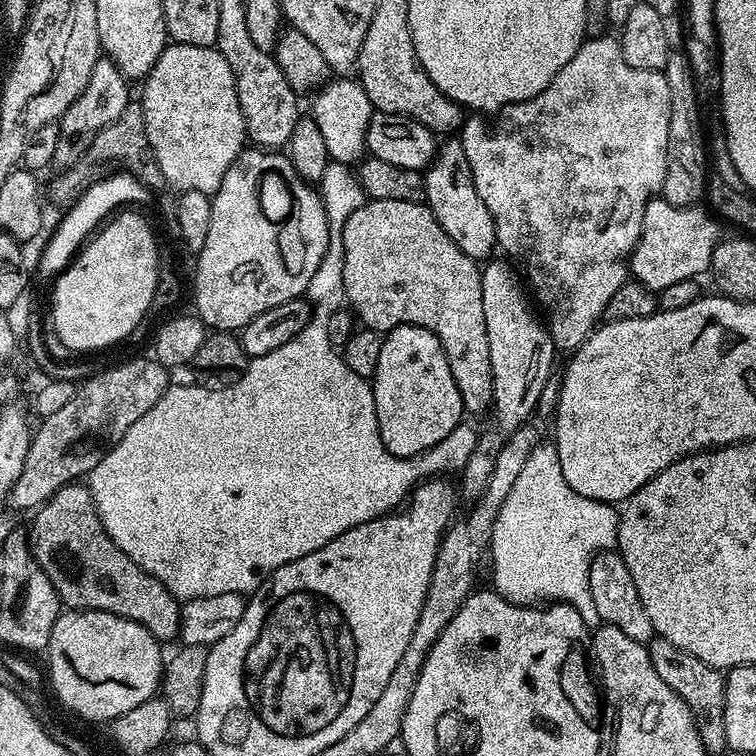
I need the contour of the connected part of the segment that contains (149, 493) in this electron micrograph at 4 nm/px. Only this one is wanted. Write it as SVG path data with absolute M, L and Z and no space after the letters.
M313 315L299 336L286 342L286 346L278 346L278 350L270 350L265 356L251 357L240 379L233 380L226 388L210 388L199 383L168 387L158 402L154 402L154 406L150 406L150 410L146 410L146 414L142 414L142 418L130 426L130 430L122 433L113 443L116 445L105 456L101 455L91 468L90 491L106 534L110 534L114 546L118 546L122 554L146 570L146 574L158 578L158 582L162 582L162 586L166 586L166 590L170 590L177 600L183 602L194 598L214 598L218 594L231 592L255 592L271 572L278 570L278 566L286 566L286 562L294 562L298 558L306 558L306 554L314 554L314 550L322 550L326 542L338 538L338 534L346 534L346 530L362 522L370 522L397 511L417 484L447 473L444 472L447 468L461 470L474 450L477 433L472 433L468 422L461 422L454 430L450 430L446 438L442 438L442 442L438 442L438 446L426 450L420 456L413 458L390 454L378 430L371 383L346 366L343 355L330 342L330 334L326 334L327 324L327 315Z

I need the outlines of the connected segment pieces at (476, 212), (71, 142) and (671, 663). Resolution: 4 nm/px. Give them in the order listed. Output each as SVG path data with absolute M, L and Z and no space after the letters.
M459 139L445 140L448 141L445 144L443 141L437 147L435 156L423 173L424 200L428 209L434 214L438 226L446 230L450 242L454 242L454 246L458 246L458 250L462 250L462 254L466 254L472 260L484 262L498 248L494 218L490 218L490 210L486 210L486 202L478 198L478 190L472 181L470 162L466 162L466 150Z
M101 58L96 63L90 74L90 82L86 82L86 90L82 90L82 94L70 106L70 110L63 112L58 121L58 146L54 146L52 159L52 164L57 169L63 170L74 166L74 162L78 162L78 158L82 158L82 154L90 150L94 138L98 138L100 131L124 113L130 102L128 84L129 81L116 68L113 60Z
M659 638L649 640L646 647L654 670L658 670L658 678L662 678L662 682L666 682L666 686L670 686L670 690L674 690L674 694L678 694L682 702L686 702L704 749L710 754L725 751L728 748L724 722L725 673L702 662L702 658L694 658L694 654L686 654L686 650L678 650L678 646Z

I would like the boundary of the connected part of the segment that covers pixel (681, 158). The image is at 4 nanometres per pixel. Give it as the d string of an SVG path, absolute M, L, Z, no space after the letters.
M673 51L669 55L668 65L662 71L670 86L668 165L662 198L679 208L691 208L705 199L710 175L710 168L706 163L706 136L705 133L704 136L700 133L700 104L696 101L696 80L692 77L692 68L688 65L687 58L680 52Z

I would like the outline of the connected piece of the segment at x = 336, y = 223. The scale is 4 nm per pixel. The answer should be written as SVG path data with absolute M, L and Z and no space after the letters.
M329 162L326 166L325 173L318 181L318 191L326 210L328 245L322 262L318 262L318 270L314 270L314 278L310 278L306 296L316 306L319 304L340 306L345 303L342 262L346 262L346 254L342 250L342 230L346 226L346 218L350 218L350 214L354 214L354 210L358 210L365 204L366 197L360 185L359 175L349 165L335 162Z

